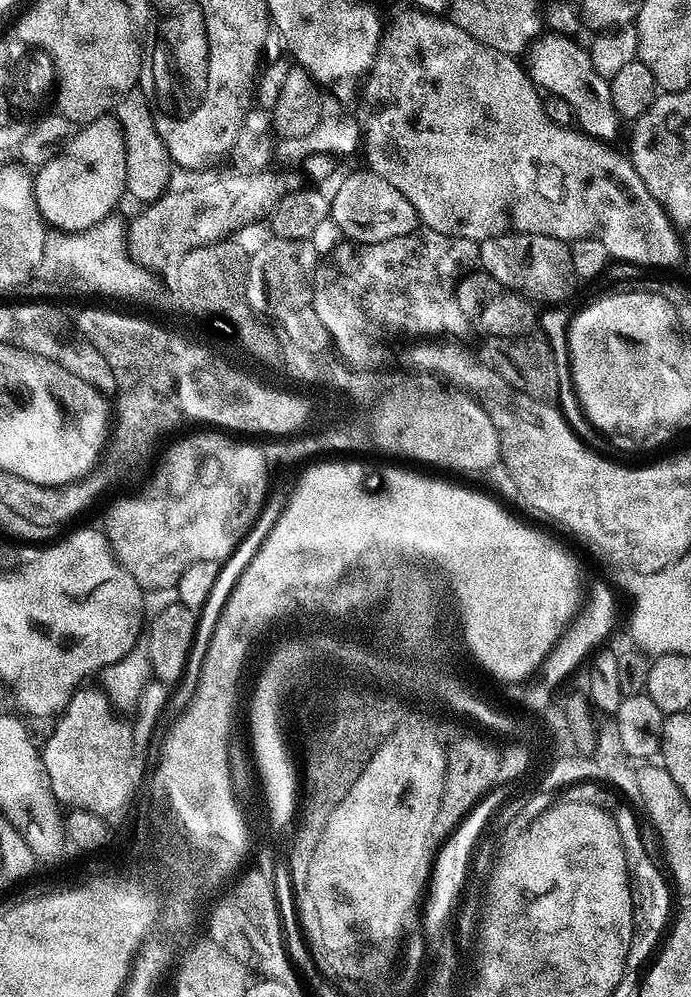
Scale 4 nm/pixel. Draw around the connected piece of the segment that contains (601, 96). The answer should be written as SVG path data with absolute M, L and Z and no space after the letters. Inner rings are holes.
M543 35L532 45L526 58L526 67L533 84L545 93L566 98L566 102L570 102L579 131L593 140L614 141L620 132L622 117L610 98L609 80L594 70L594 62L590 62L590 54L583 43L566 36Z

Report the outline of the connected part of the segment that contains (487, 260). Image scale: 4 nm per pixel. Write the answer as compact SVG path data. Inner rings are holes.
M505 232L489 240L479 241L479 267L499 282L501 289L517 292L533 302L556 306L568 302L578 287L574 262L570 262L570 247L565 241L542 234Z

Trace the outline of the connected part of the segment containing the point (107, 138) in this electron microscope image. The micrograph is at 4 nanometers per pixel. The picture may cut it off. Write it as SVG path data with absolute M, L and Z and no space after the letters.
M109 114L97 120L92 120L89 124L77 127L76 133L68 139L68 145L54 158L50 158L50 162L46 162L41 168L35 169L32 185L34 186L34 198L38 202L40 216L43 218L45 225L52 227L53 224L54 227L52 228L57 233L87 233L88 229L96 224L107 221L115 213L112 211L119 206L120 199L125 199L126 196L126 142L115 115Z

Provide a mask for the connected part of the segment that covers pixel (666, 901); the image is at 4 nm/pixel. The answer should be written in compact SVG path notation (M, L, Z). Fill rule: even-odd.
M621 803L614 808L614 819L626 853L628 878L632 885L632 937L626 958L626 969L629 973L636 971L639 973L649 963L653 953L657 951L658 945L669 927L670 917L674 912L674 904L672 908L673 889L670 887L669 877L662 871L661 865L659 863L656 865L652 861L651 854L644 849L644 840L640 837L640 824L636 821L635 814L631 812L633 809L627 803Z

